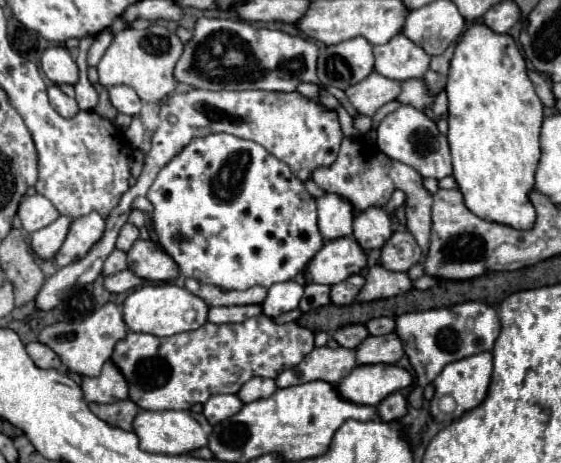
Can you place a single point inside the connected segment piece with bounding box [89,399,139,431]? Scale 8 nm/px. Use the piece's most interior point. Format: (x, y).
(120, 414)

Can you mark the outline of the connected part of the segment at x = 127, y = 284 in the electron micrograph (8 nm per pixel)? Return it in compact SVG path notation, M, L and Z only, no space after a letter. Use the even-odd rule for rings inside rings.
M125 269L121 273L115 273L113 277L105 275L103 279L105 279L105 289L111 291L111 293L123 293L123 291L129 291L129 289L141 285L141 279L129 269Z

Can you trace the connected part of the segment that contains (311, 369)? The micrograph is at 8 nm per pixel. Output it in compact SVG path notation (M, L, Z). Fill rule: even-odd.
M315 347L299 365L285 369L275 383L283 387L293 387L309 381L329 381L337 383L345 375L349 375L357 367L355 363L355 349L345 349L345 347Z

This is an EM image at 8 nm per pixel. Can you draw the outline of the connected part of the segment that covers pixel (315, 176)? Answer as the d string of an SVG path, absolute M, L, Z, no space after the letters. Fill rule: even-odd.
M343 137L341 149L333 165L329 167L317 167L311 173L311 179L325 191L345 197L355 211L365 211L367 207L385 207L393 189L401 189L405 193L405 215L407 215L407 229L417 239L423 253L429 249L429 237L431 237L431 203L433 195L423 187L423 177L409 165L401 161L389 159L385 153L381 153L373 143L365 139L351 139Z

